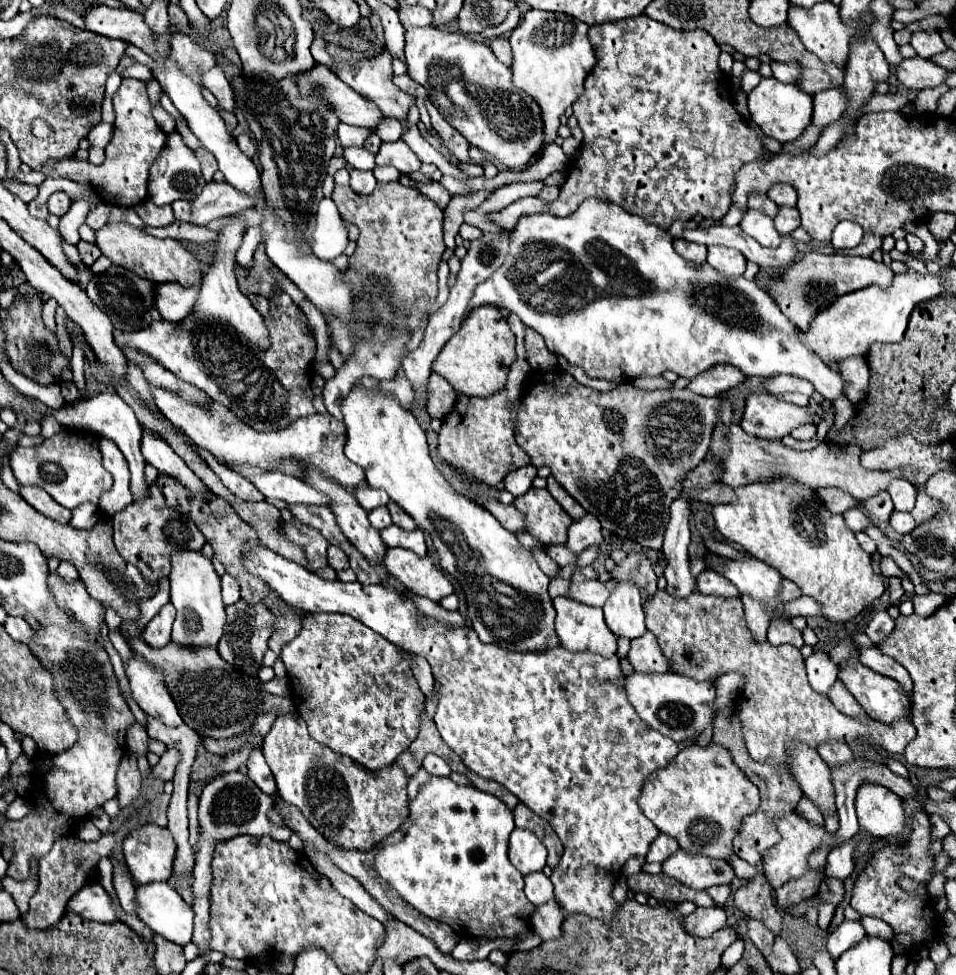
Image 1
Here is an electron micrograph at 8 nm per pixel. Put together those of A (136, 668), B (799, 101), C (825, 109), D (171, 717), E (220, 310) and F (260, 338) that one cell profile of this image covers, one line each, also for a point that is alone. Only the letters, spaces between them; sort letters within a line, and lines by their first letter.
A D
B
C
E F

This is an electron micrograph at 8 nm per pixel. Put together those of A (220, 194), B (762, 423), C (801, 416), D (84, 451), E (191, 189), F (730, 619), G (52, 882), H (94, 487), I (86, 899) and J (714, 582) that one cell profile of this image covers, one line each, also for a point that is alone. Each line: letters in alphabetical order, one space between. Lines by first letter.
A
B C
D H
E
F
G
I
J

